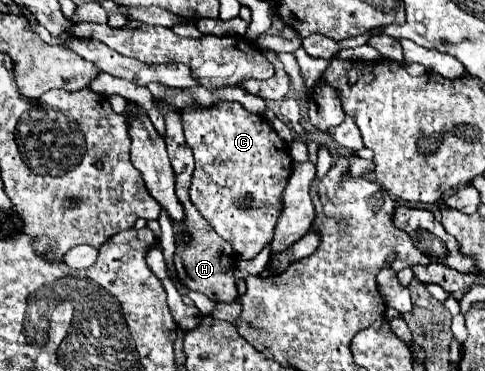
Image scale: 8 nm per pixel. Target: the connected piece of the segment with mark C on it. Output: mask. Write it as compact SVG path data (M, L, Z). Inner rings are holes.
M216 101L212 107L202 109L186 107L180 111L180 119L186 143L196 159L196 169L190 185L192 203L202 213L202 217L208 219L212 229L234 247L240 259L254 259L270 243L276 221L284 209L282 193L292 171L290 145L280 139L266 117L246 111L236 101Z

